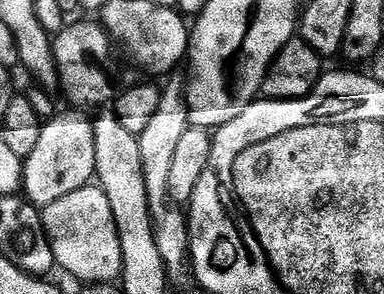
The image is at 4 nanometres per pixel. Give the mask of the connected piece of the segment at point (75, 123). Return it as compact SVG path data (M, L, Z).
M73 114L77 115L57 115L50 121L50 123L49 120L42 122L41 132L39 133L39 139L36 142L35 147L31 149L27 158L23 160L23 166L21 169L21 186L23 188L23 195L24 198L28 199L29 202L38 209L51 205L51 201L59 201L59 197L67 197L67 193L75 193L75 189L90 186L90 184L94 182L97 170L95 169L95 137L93 136L93 125L88 118L85 120L84 117L81 116L84 114Z

